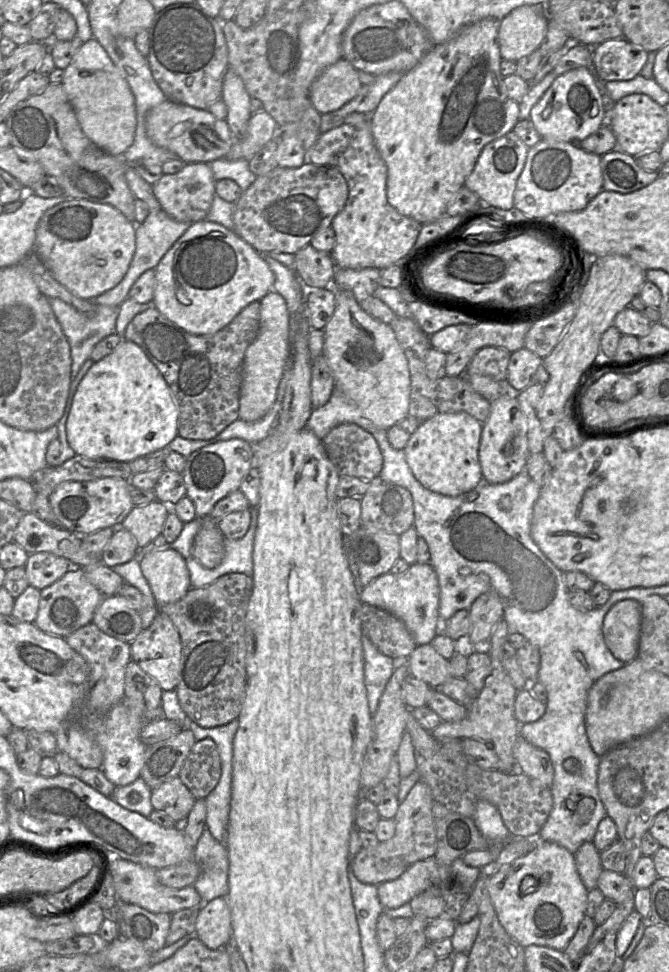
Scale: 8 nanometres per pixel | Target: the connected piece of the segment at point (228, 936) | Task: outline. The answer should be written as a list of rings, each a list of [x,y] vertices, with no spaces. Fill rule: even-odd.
[[[226,898],[202,903],[194,934],[210,949],[224,948],[232,941],[231,911]]]

